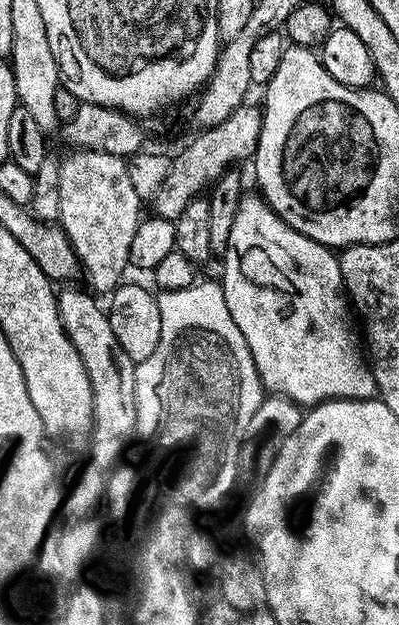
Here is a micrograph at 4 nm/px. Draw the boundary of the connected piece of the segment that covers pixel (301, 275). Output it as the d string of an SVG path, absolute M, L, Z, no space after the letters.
M245 195L238 203L238 215L234 215L234 227L230 227L230 243L228 244L228 250L222 255L222 261L224 261L224 277L222 276L222 284L224 286L226 307L230 307L230 315L234 315L234 323L238 323L238 331L242 331L242 339L246 339L246 347L250 347L250 355L254 355L254 367L260 376L261 386L263 386L263 388L267 390L269 394L277 397L288 397L291 399L291 401L293 401L294 404L301 407L311 407L313 405L320 405L324 401L334 401L337 399L342 401L366 401L377 396L376 380L374 379L374 375L372 374L372 370L370 368L370 362L366 356L365 346L362 344L361 334L358 332L357 326L356 329L354 326L352 326L352 317L354 321L354 313L350 308L349 298L346 296L344 280L342 279L342 271L340 270L340 263L337 254L333 252L329 246L319 245L314 239L310 239L306 235L302 235L302 231L298 231L294 227L290 227L290 223L286 223L284 220L282 220L282 218L271 209L271 207L268 205L268 202L265 201L263 197L259 195L253 195L253 197L252 195Z

